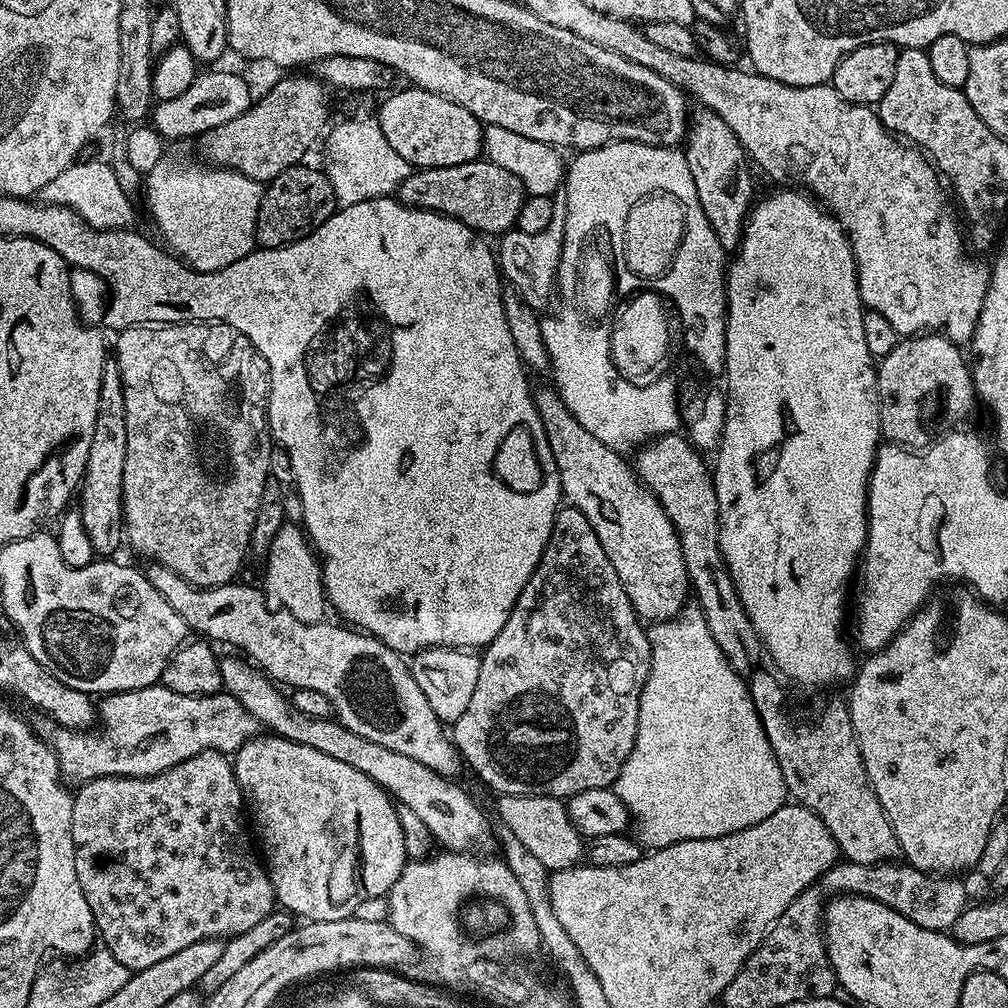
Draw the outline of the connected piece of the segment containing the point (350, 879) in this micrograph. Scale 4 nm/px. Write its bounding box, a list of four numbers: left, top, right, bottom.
[234,734,409,922]

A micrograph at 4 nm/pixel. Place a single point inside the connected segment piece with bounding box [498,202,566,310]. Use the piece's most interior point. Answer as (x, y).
(529, 262)

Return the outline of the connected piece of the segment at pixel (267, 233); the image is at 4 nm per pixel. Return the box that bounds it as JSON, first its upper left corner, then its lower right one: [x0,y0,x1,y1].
[256,162,338,248]

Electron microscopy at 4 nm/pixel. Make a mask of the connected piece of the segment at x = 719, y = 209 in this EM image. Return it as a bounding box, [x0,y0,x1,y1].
[682,110,754,253]

